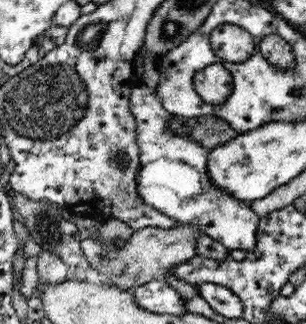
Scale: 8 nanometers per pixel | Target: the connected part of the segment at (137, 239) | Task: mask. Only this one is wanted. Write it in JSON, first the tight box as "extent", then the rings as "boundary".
{"extent":[82,222,204,291],"boundary":[[[179,222],[175,228],[169,230],[151,226],[136,230],[123,248],[87,239],[82,241],[82,250],[95,272],[107,276],[107,280],[110,280],[113,286],[121,290],[133,291],[134,288],[151,280],[162,279],[167,270],[191,260],[197,252],[198,236],[203,234],[204,232],[195,228],[194,224]]]}

